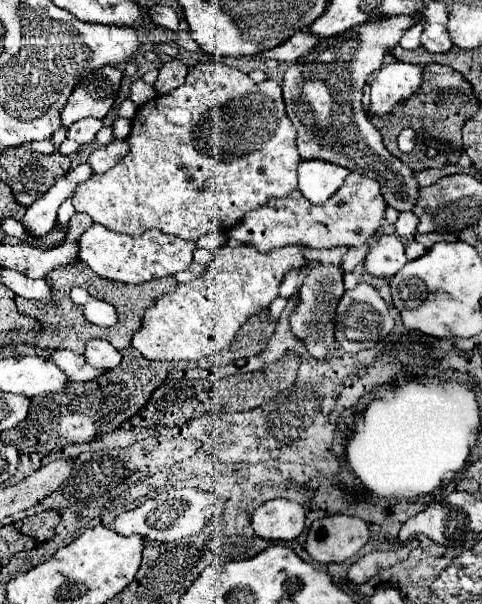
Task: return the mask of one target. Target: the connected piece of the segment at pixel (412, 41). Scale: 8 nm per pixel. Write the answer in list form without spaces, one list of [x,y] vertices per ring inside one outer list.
[[[419,22],[417,26],[413,26],[411,30],[405,32],[405,36],[401,38],[399,46],[403,46],[405,50],[413,50],[419,46],[419,36],[421,36],[421,30],[423,30],[423,22]]]

